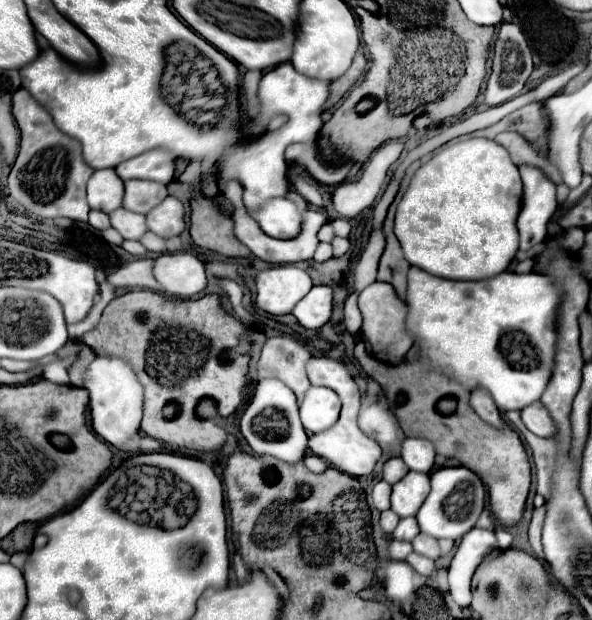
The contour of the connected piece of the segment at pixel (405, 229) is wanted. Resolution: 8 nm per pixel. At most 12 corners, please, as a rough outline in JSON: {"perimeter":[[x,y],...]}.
{"perimeter":[[489,139],[443,147],[397,205],[409,265],[489,279],[519,249],[521,177]]}

